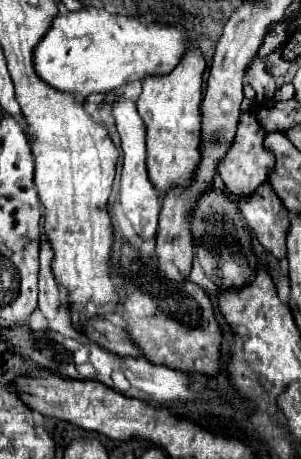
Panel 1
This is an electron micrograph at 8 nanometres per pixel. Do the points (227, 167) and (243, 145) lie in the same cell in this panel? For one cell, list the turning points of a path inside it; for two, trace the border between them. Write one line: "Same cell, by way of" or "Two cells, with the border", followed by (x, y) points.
Same cell, by way of (231, 155)

